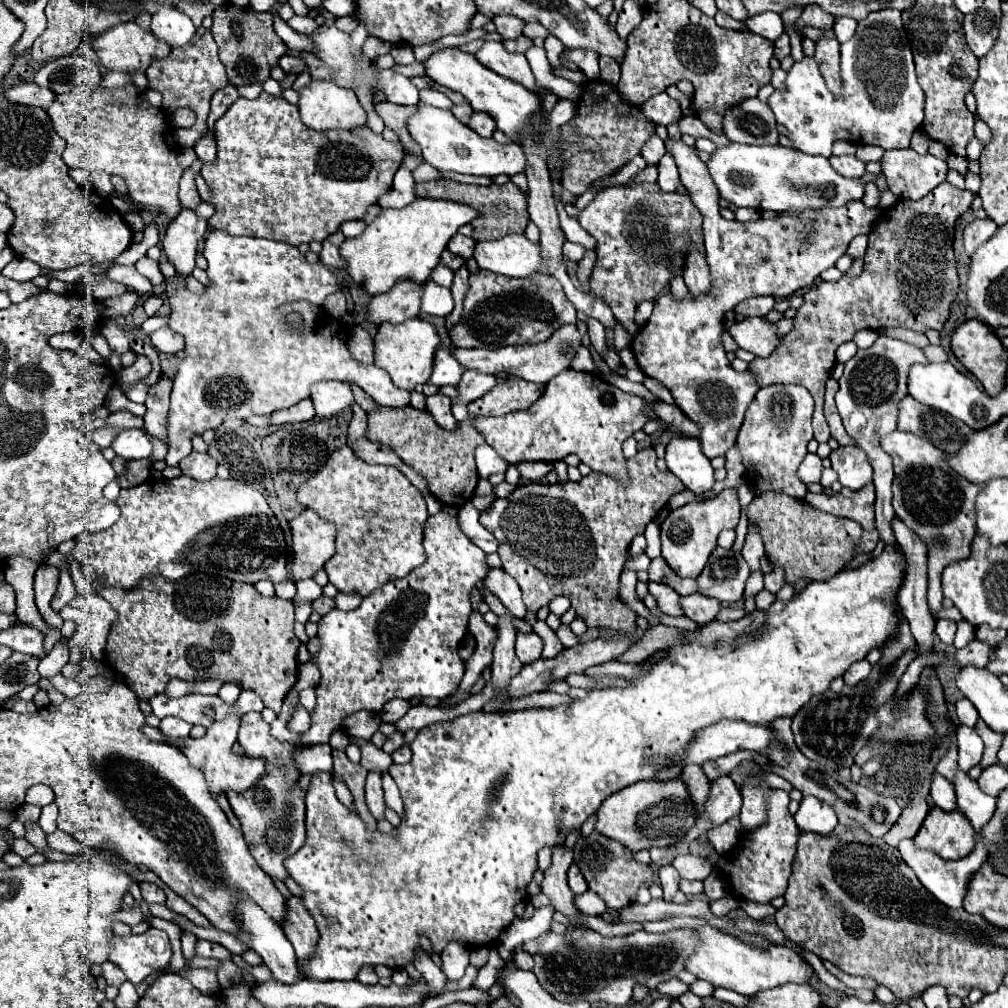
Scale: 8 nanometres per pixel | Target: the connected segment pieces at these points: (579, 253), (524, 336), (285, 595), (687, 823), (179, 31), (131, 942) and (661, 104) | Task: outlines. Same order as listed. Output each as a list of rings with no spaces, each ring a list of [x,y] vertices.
[[[565,243],[565,257],[569,259],[569,261],[573,261],[573,263],[577,263],[577,261],[581,261],[581,257],[585,255],[585,249],[581,247],[581,245],[575,245],[575,243]]]
[[[479,271],[469,277],[469,285],[463,319],[459,327],[453,327],[451,335],[455,347],[499,349],[521,343],[543,343],[557,327],[577,321],[575,307],[565,297],[561,283],[553,277],[533,273],[525,279],[509,279],[505,275]]]
[[[283,581],[275,585],[275,595],[281,599],[293,599],[295,597],[295,583],[293,581]]]
[[[681,779],[641,781],[605,799],[605,803],[597,811],[595,829],[601,831],[603,835],[609,835],[611,839],[617,839],[619,843],[633,851],[641,851],[677,843],[695,825],[695,819],[697,819],[695,803]]]
[[[165,7],[157,11],[151,19],[151,33],[167,43],[171,49],[183,47],[195,35],[193,21],[175,7]]]
[[[149,927],[143,935],[113,937],[109,961],[121,967],[137,987],[151,973],[163,971],[171,961],[171,943],[165,931]]]
[[[657,93],[651,99],[647,99],[641,109],[649,119],[653,119],[657,125],[669,125],[681,115],[681,107],[675,99],[671,99],[667,93]]]

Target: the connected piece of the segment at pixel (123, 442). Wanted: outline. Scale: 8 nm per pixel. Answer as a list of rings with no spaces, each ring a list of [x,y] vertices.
[[[127,429],[127,431],[121,431],[113,439],[111,449],[115,451],[117,457],[121,457],[125,461],[147,459],[153,453],[153,445],[151,445],[151,441],[149,441],[149,437],[145,435],[143,429]]]

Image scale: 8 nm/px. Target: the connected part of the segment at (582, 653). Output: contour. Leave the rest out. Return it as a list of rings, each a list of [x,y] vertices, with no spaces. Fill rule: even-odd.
[[[617,635],[613,639],[595,639],[595,641],[589,641],[589,643],[579,643],[579,645],[571,647],[571,649],[563,649],[553,659],[539,659],[539,661],[533,661],[529,665],[523,665],[521,673],[509,681],[509,695],[511,697],[527,697],[527,695],[533,695],[533,693],[547,691],[549,683],[563,681],[571,673],[579,673],[581,675],[581,673],[585,673],[585,669],[589,669],[593,665],[607,663],[607,661],[619,657],[621,653],[625,653],[631,645],[633,643],[631,643],[631,639],[627,635]]]

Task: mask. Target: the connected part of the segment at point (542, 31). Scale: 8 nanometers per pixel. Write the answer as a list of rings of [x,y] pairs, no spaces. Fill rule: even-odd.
[[[527,23],[527,25],[525,25],[525,29],[523,29],[523,35],[525,35],[525,37],[529,37],[529,39],[535,39],[535,37],[547,39],[551,33],[549,33],[543,25],[539,25],[539,23]]]

